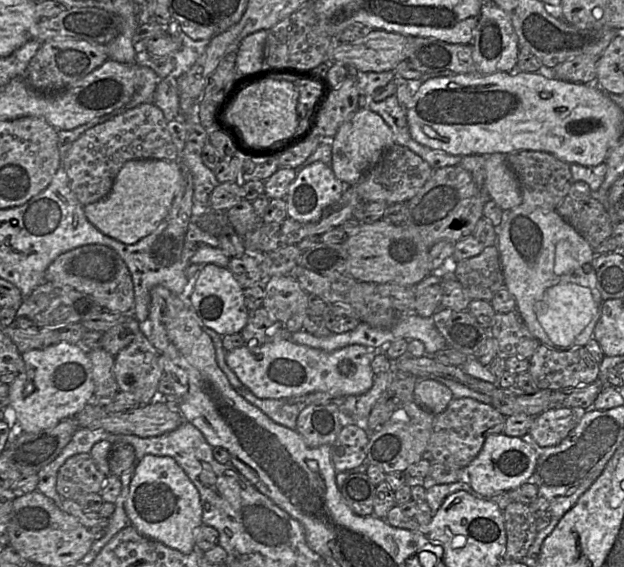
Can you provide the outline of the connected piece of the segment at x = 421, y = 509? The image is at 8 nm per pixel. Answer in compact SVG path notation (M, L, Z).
M410 500L405 504L395 505L386 515L385 521L393 527L420 532L427 536L432 517L425 500Z

